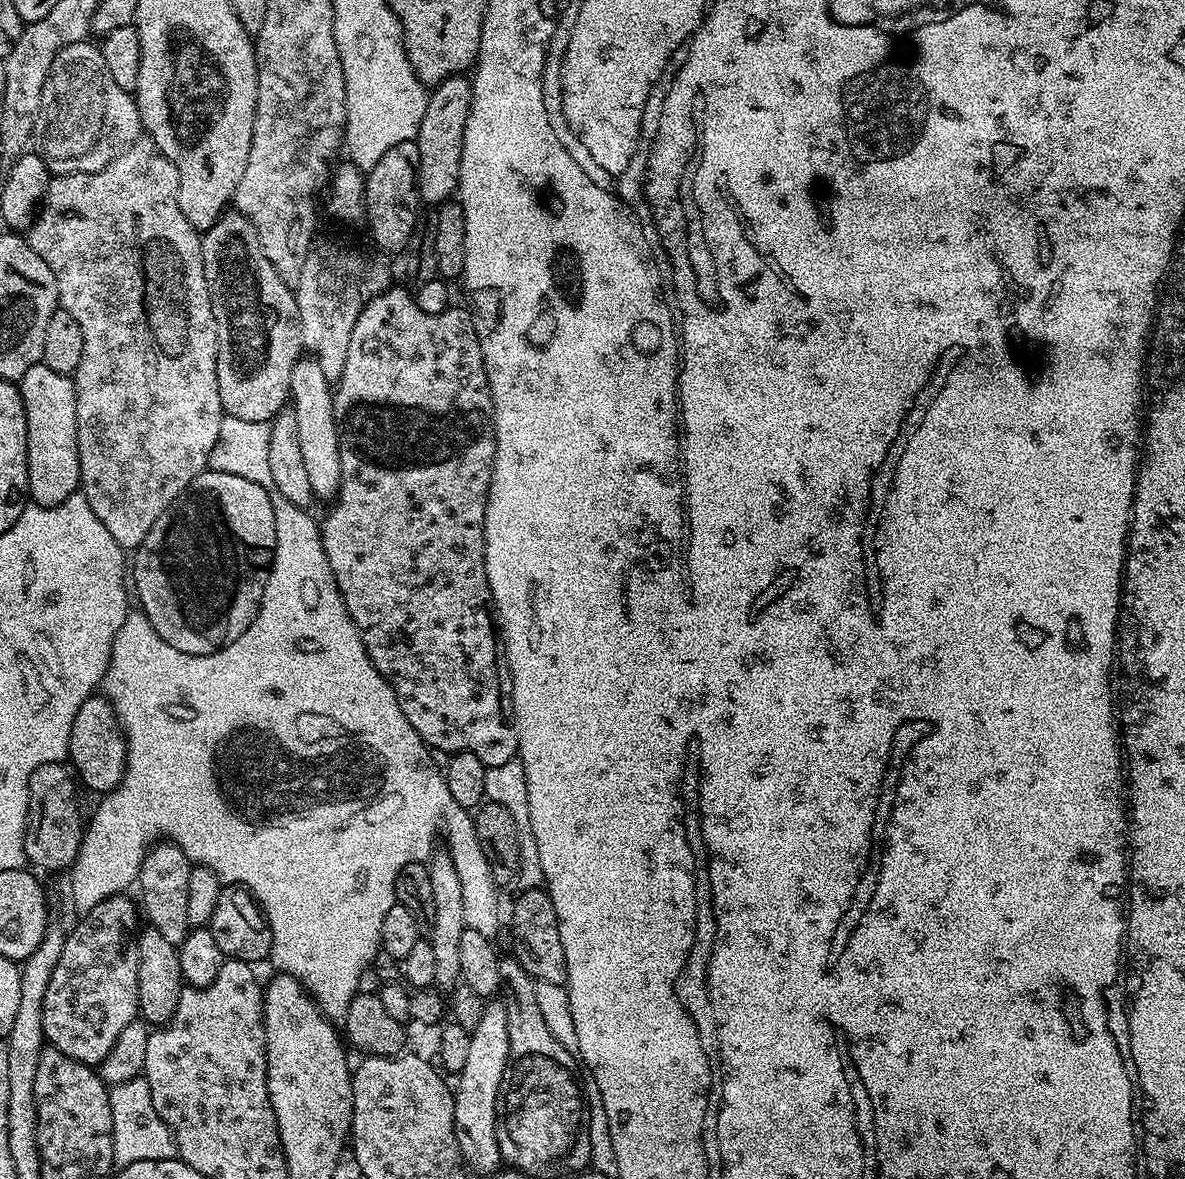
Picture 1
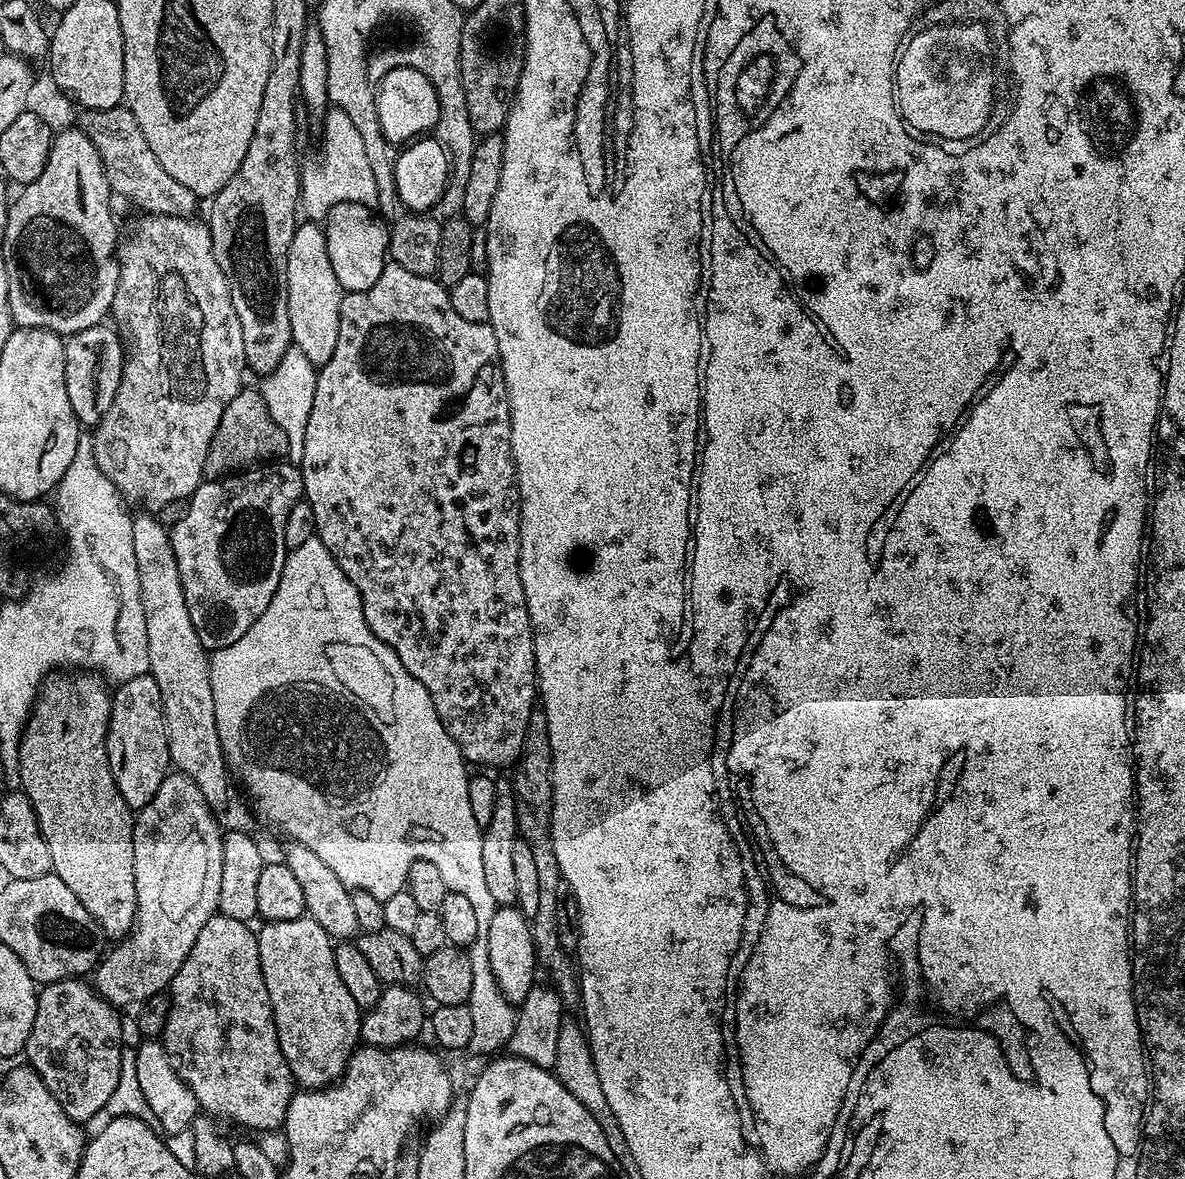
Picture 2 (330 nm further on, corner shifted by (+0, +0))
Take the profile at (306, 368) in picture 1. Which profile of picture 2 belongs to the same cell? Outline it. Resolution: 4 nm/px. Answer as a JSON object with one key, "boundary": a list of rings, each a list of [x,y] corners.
{"boundary":[[[297,223],[286,254],[286,278],[292,344],[302,350],[312,364],[319,366],[330,362],[330,354],[334,354],[334,345],[338,342],[338,322],[345,291],[334,275],[334,266],[330,266],[326,234],[319,223]]]}

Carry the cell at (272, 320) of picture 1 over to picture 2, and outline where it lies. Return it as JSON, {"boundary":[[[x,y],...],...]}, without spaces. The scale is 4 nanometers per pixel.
{"boundary":[[[281,7],[278,16],[279,27],[270,36],[272,69],[254,138],[250,138],[242,166],[211,201],[212,213],[206,217],[214,258],[226,274],[234,314],[242,326],[245,365],[259,374],[272,372],[292,344],[286,254],[298,223],[302,171],[301,161],[296,161],[296,104],[298,108],[298,66],[306,21],[292,8]]]}

